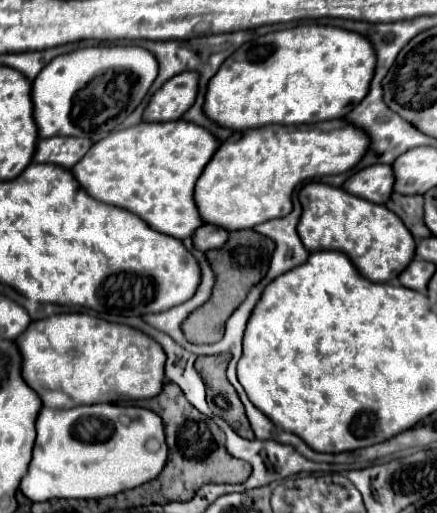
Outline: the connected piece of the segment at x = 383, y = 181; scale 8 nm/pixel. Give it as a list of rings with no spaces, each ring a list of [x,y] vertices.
[[[369,166],[353,174],[343,188],[359,198],[375,204],[387,204],[395,184],[395,174],[391,166]]]

